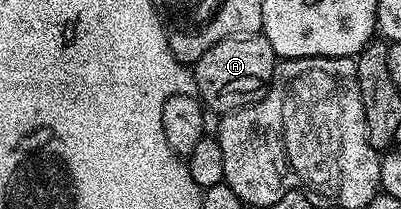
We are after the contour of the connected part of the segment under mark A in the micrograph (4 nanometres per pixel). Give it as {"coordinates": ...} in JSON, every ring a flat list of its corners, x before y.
{"coordinates":[[262,33,221,41,213,45,213,49,209,49,193,65,198,98,208,112,219,111,220,116,228,115,230,111,245,107,248,103,256,103,261,95,255,90,258,87,266,88,270,84,276,62,273,45,269,45]]}

